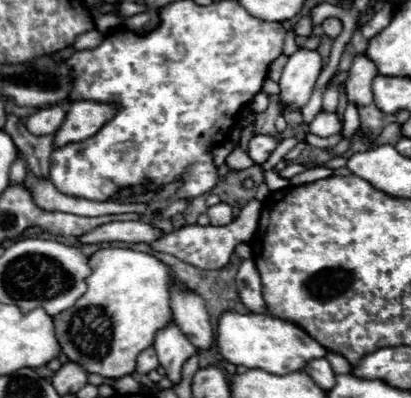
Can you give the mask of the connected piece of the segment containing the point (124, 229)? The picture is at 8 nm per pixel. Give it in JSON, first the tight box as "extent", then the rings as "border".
{"extent":[81,222,159,244],"border":[[[109,222],[83,236],[81,244],[101,244],[101,242],[153,242],[159,238],[159,232],[145,222]]]}

